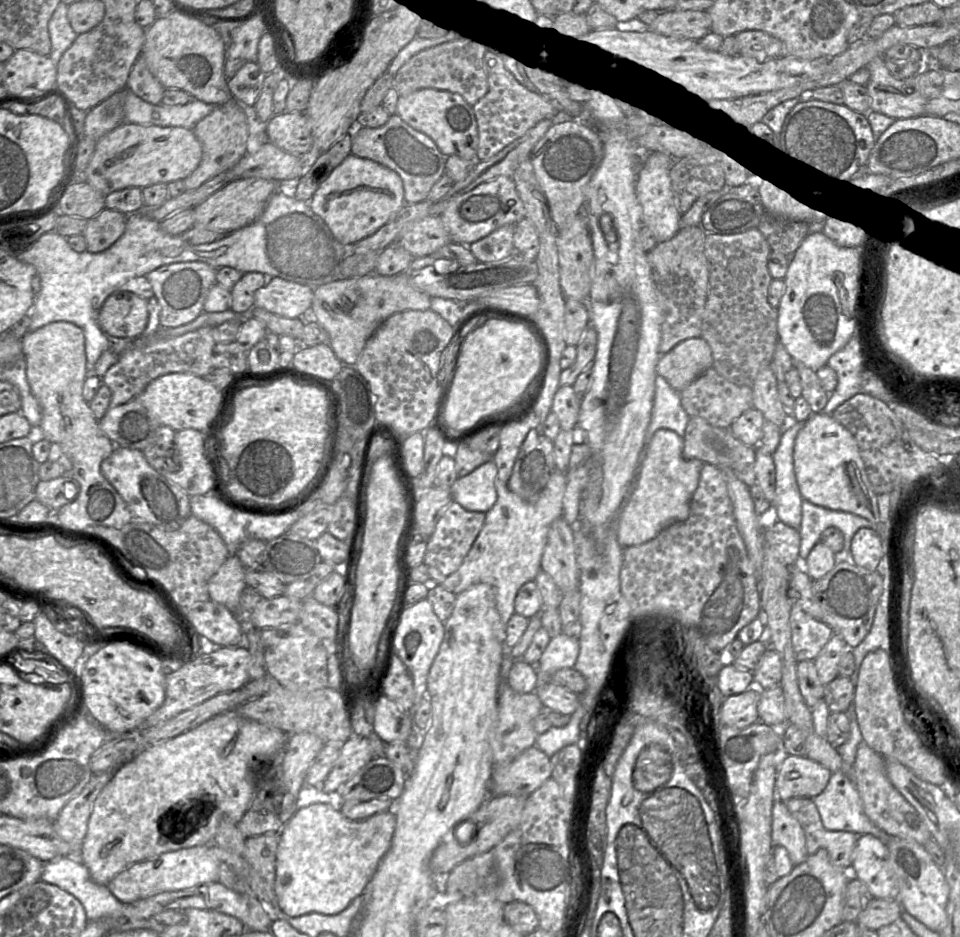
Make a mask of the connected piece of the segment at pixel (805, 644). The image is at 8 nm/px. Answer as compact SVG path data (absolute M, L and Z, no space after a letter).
M793 605L789 615L791 641L797 662L813 660L832 637L833 630L826 623Z

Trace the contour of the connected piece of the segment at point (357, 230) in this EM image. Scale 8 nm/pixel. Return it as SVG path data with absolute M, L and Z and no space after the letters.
M348 155L321 183L309 201L333 236L343 245L352 245L371 236L405 205L401 177L373 160Z

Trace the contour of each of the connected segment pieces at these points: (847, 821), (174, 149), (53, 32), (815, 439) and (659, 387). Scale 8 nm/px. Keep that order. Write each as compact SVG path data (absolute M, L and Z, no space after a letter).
M834 772L831 774L829 781L822 793L812 799L819 812L822 824L825 829L829 831L845 831L851 832L855 835L871 834L876 838L887 841L888 838L895 836L888 836L884 831L875 826L870 819L865 815L861 798L854 783L843 772Z
M124 122L97 141L84 180L104 195L129 187L168 184L188 177L201 158L202 147L193 130Z
M60 1L48 23L51 40L49 57L56 65L78 35L68 20L67 11L68 5Z
M812 413L806 420L795 439L793 464L803 499L827 509L849 512L870 522L879 522L877 494L868 480L857 442L832 415Z
M657 375L651 419L639 454L639 468L654 433L665 428L684 437L689 418L681 405L679 392L674 390L662 376Z

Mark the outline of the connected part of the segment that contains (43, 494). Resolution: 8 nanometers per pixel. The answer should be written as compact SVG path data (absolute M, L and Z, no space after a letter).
M63 475L52 480L40 480L36 488L36 500L57 512L61 508L61 498L76 497L80 491L80 485L71 475Z

